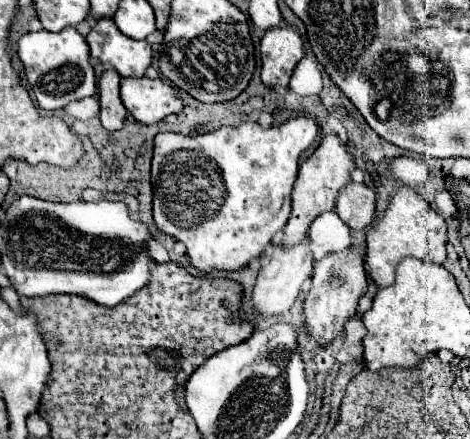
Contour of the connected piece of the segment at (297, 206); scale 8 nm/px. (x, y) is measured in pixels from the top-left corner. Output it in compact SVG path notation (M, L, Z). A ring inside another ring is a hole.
M323 136L319 148L313 152L313 156L299 166L299 176L293 188L293 214L283 230L283 240L281 246L295 246L301 244L307 238L309 226L311 222L321 216L323 212L329 212L335 208L335 200L337 194L341 192L341 188L349 182L349 172L353 166L353 158L349 154L349 150L341 144L341 140L337 136Z

